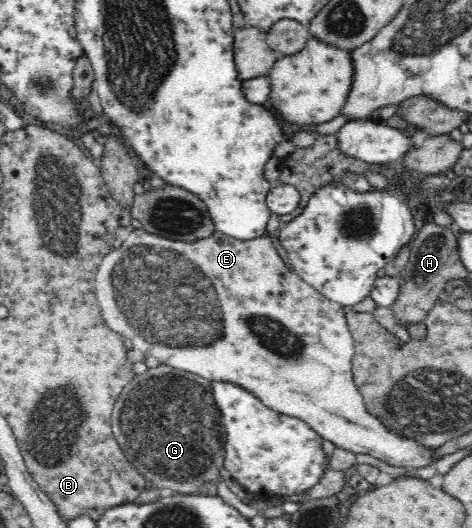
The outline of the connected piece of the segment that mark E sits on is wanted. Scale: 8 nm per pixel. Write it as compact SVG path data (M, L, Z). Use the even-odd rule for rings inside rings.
M134 229L120 244L120 248L113 248L100 263L100 270L96 276L95 296L101 316L109 329L133 341L133 347L140 352L153 356L161 364L171 366L198 376L206 380L234 381L242 387L250 389L256 397L265 405L281 414L288 414L307 422L324 440L332 442L336 447L344 448L353 453L370 454L378 460L384 460L390 466L396 468L428 468L434 462L440 460L440 454L436 447L424 445L419 439L402 435L384 424L380 417L373 416L367 411L360 389L353 381L351 362L354 356L354 342L348 329L344 307L331 302L320 295L312 285L286 267L284 261L276 251L269 236L256 237L250 240L238 240L225 235L220 231L214 231L209 237L196 239L195 241L170 240L168 237L149 233L144 229Z

